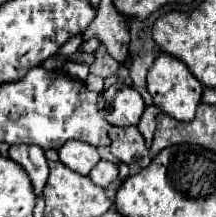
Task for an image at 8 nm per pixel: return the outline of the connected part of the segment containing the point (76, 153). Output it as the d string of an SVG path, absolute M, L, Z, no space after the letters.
M69 140L59 150L59 160L67 168L71 168L79 174L89 174L89 170L99 162L99 152L91 144L85 144L79 140Z

